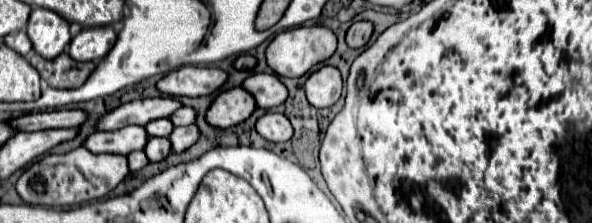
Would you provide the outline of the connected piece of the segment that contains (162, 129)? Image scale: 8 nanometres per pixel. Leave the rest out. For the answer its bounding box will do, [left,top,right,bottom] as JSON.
[145,119,173,137]

